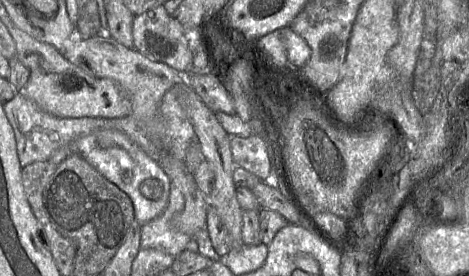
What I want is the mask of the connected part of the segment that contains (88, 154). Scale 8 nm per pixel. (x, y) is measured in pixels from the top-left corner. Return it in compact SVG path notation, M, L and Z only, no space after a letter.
M115 129L96 131L82 136L60 147L48 159L59 165L66 157L77 154L91 164L105 178L125 192L135 213L135 220L140 227L159 216L169 198L170 179L160 163L151 159L126 134Z

